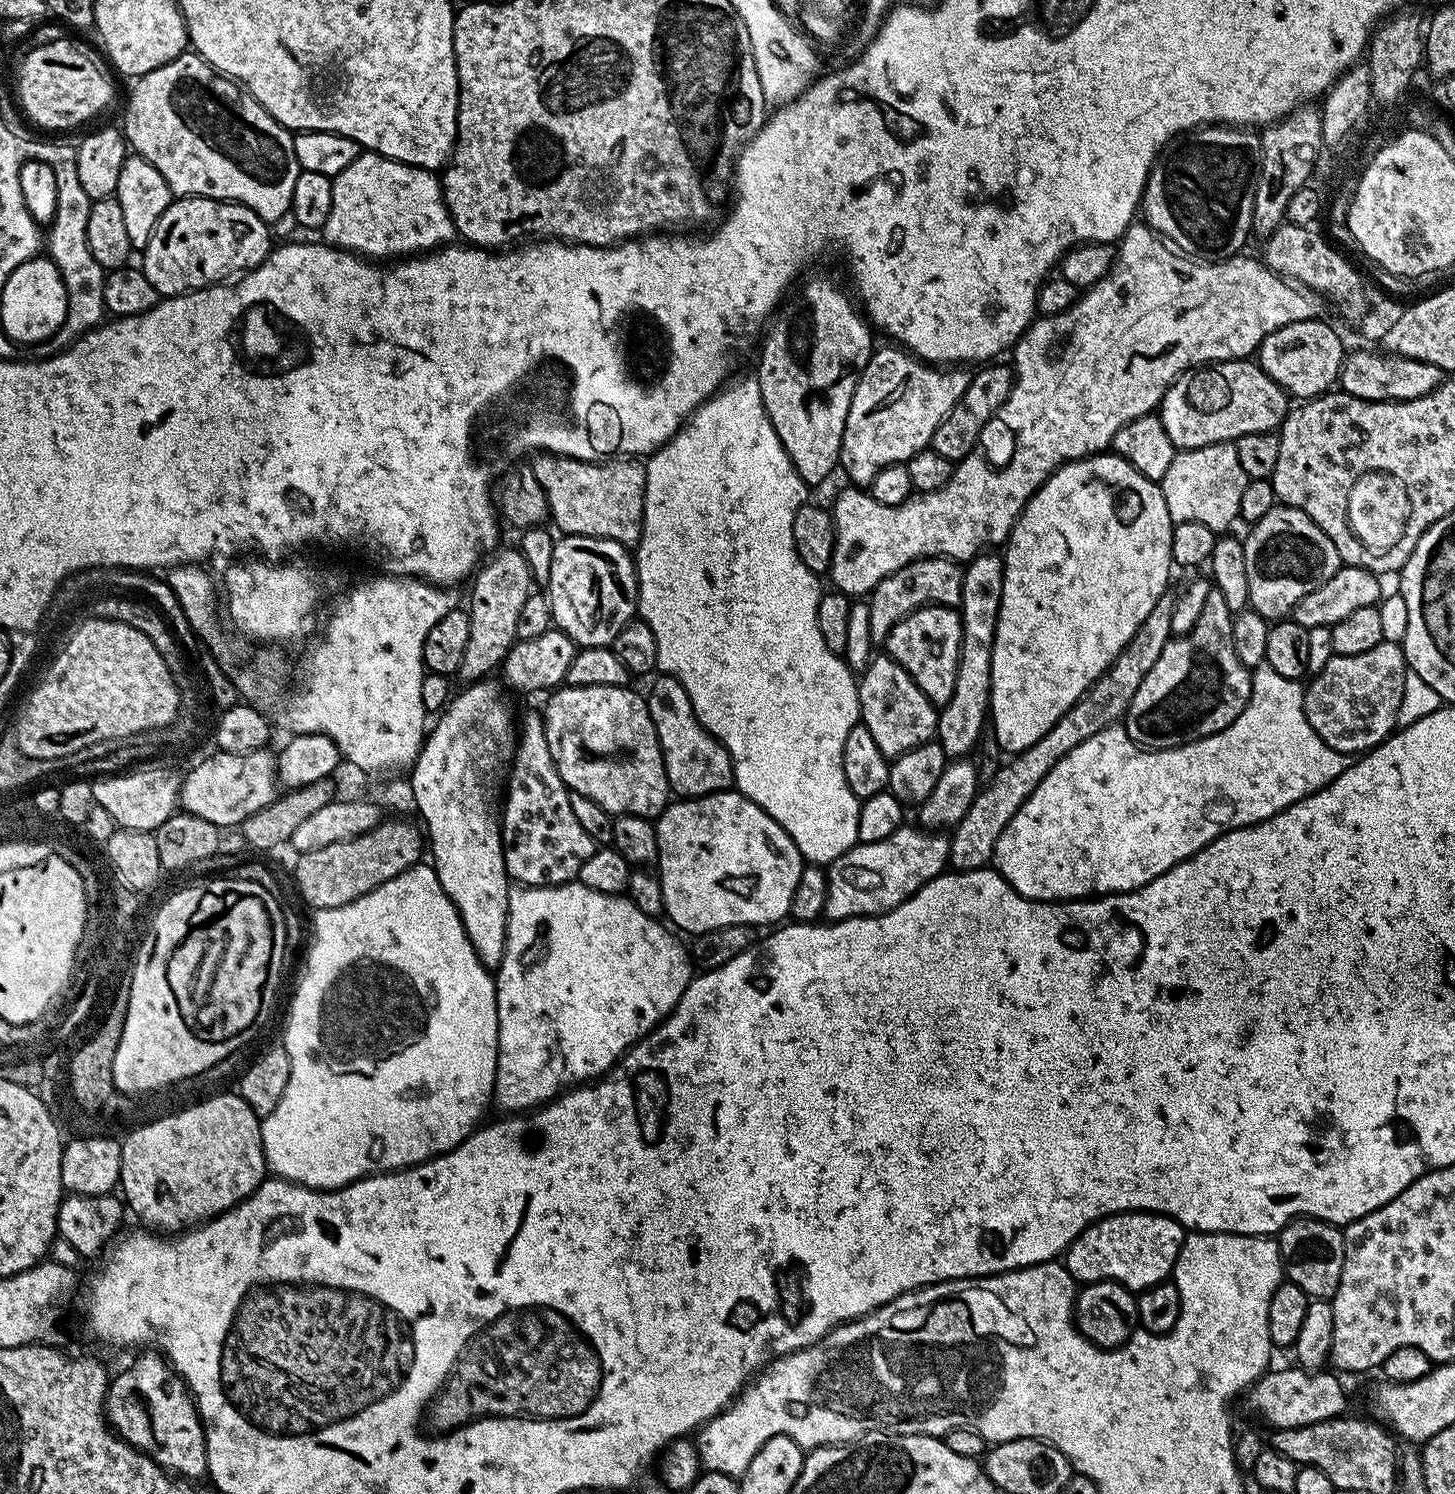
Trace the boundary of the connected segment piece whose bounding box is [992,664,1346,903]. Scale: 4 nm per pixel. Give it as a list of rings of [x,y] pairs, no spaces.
[[[1264,664],[1263,667],[1251,669],[1253,681],[1252,697],[1248,699],[1248,704],[1226,726],[1226,730],[1210,734],[1201,740],[1195,740],[1189,744],[1180,744],[1176,748],[1143,749],[1135,744],[1128,736],[1128,729],[1123,725],[1112,725],[1106,730],[1100,730],[1091,738],[1086,738],[1086,742],[1080,743],[1070,750],[1051,768],[1042,778],[1042,782],[1030,794],[1030,798],[1014,814],[1014,818],[1002,830],[998,842],[995,843],[995,854],[993,856],[993,867],[999,872],[1004,880],[1011,885],[1015,892],[1029,900],[1044,900],[1048,903],[1063,902],[1072,899],[1085,899],[1092,895],[1119,894],[1132,891],[1143,885],[1150,883],[1154,878],[1160,877],[1166,870],[1170,870],[1178,862],[1182,862],[1188,856],[1193,856],[1198,850],[1204,848],[1212,840],[1216,840],[1221,833],[1231,831],[1233,828],[1247,828],[1249,824],[1257,824],[1260,820],[1269,820],[1271,816],[1277,816],[1279,812],[1289,808],[1291,804],[1298,803],[1311,796],[1314,792],[1319,792],[1334,778],[1338,778],[1344,773],[1346,767],[1345,753],[1328,748],[1322,738],[1310,726],[1310,722],[1304,713],[1304,693],[1305,685],[1300,680],[1283,681],[1274,670],[1274,666]]]

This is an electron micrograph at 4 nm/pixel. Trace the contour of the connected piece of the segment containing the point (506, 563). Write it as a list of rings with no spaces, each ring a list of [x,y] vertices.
[[[501,547],[493,551],[479,565],[475,573],[472,584],[472,597],[466,603],[466,611],[470,618],[470,638],[466,642],[466,651],[462,653],[462,662],[458,673],[459,679],[464,679],[465,685],[474,684],[477,680],[483,680],[493,675],[492,671],[499,669],[507,658],[508,652],[516,643],[516,631],[518,630],[518,613],[522,610],[522,605],[526,603],[526,598],[531,596],[534,591],[534,583],[531,574],[531,568],[526,562],[526,558],[520,552],[519,547],[512,548]]]

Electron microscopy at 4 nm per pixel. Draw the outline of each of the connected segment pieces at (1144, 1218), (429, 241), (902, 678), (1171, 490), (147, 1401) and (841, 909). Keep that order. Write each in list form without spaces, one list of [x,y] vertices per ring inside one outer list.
[[[1151,1212],[1106,1216],[1080,1233],[1066,1249],[1066,1267],[1073,1280],[1114,1280],[1129,1290],[1143,1290],[1169,1279],[1184,1244],[1186,1229],[1177,1220]]]
[[[364,150],[357,160],[350,162],[350,166],[346,166],[346,170],[342,170],[342,174],[333,179],[332,185],[334,202],[330,205],[330,218],[326,218],[322,229],[322,235],[325,236],[323,239],[331,247],[343,248],[346,252],[354,252],[365,258],[408,258],[413,254],[427,254],[447,245],[457,235],[452,215],[444,205],[444,190],[435,171],[415,168],[379,156],[377,152]]]
[[[887,654],[873,655],[867,668],[858,676],[860,690],[859,723],[870,730],[878,750],[889,758],[906,754],[906,750],[914,750],[918,746],[929,743],[936,734],[937,705],[932,703],[926,694],[910,678],[910,674],[896,660]]]
[[[1225,442],[1177,451],[1160,485],[1175,525],[1182,521],[1202,522],[1212,532],[1220,534],[1239,519],[1242,493],[1248,481],[1247,474],[1239,465],[1235,443]]]
[[[144,1350],[129,1368],[111,1377],[108,1396],[104,1399],[106,1419],[113,1432],[138,1451],[146,1453],[155,1464],[180,1478],[202,1478],[208,1476],[208,1451],[204,1426],[200,1423],[200,1412],[180,1373],[168,1363],[159,1351]]]
[[[919,826],[900,828],[890,834],[890,838],[882,838],[882,842],[857,842],[846,854],[827,865],[824,916],[835,922],[855,916],[881,916],[894,910],[949,867],[948,842],[949,837],[943,831]]]

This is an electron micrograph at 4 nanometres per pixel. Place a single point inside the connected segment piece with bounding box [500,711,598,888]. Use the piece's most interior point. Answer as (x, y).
(544, 845)

